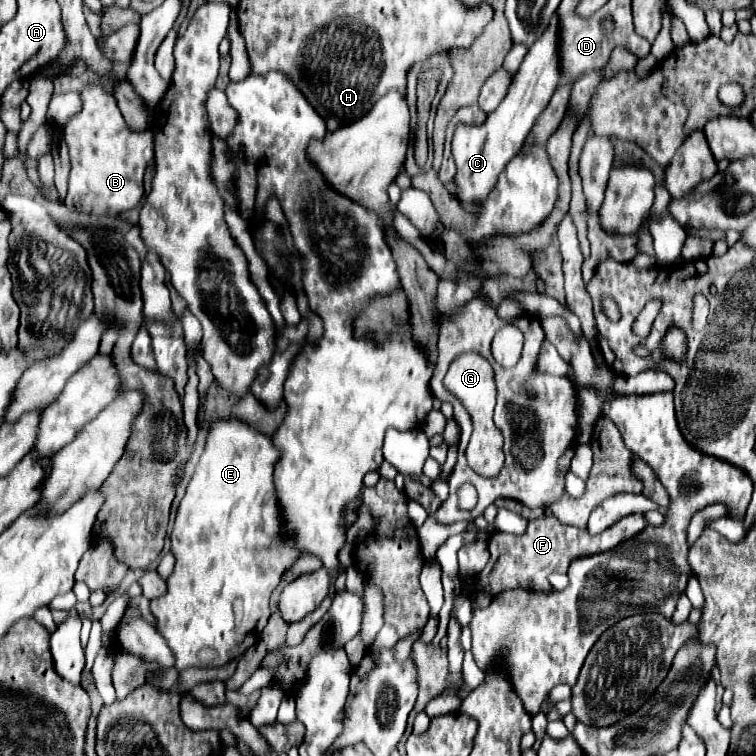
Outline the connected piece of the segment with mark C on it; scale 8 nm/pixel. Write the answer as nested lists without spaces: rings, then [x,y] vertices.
[[[556,16],[550,20],[544,34],[528,48],[528,54],[524,56],[518,72],[514,74],[514,82],[510,84],[510,90],[506,98],[500,102],[498,110],[488,114],[486,122],[480,126],[458,122],[452,138],[452,156],[456,162],[456,175],[454,184],[458,192],[458,200],[464,204],[474,204],[478,200],[484,200],[490,190],[494,188],[498,174],[506,168],[506,162],[514,158],[514,154],[522,148],[532,124],[540,116],[540,112],[550,102],[554,90],[560,84],[560,66],[558,66],[558,20]]]

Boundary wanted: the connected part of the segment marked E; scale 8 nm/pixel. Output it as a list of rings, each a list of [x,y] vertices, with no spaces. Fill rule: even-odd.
[[[236,418],[216,420],[210,424],[206,450],[192,480],[188,482],[186,496],[178,506],[174,530],[170,534],[170,550],[176,558],[174,572],[166,580],[166,594],[150,600],[156,630],[168,642],[176,660],[174,668],[178,672],[190,666],[224,666],[240,648],[244,648],[252,630],[254,642],[260,640],[260,634],[270,618],[270,594],[280,582],[280,574],[296,560],[290,548],[286,548],[286,554],[280,556],[272,554],[270,548],[270,542],[282,534],[278,522],[278,500],[272,482],[274,462],[278,456],[280,452],[268,436],[260,436]],[[236,600],[240,600],[240,622],[234,614]]]

